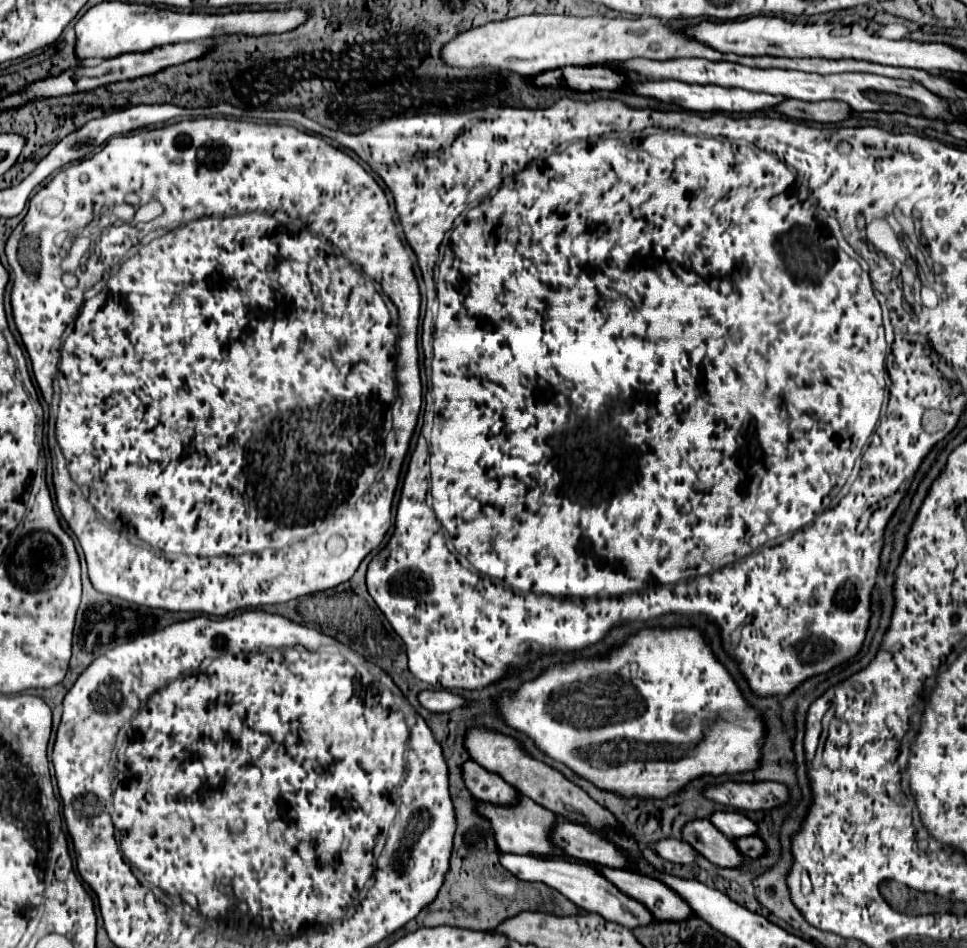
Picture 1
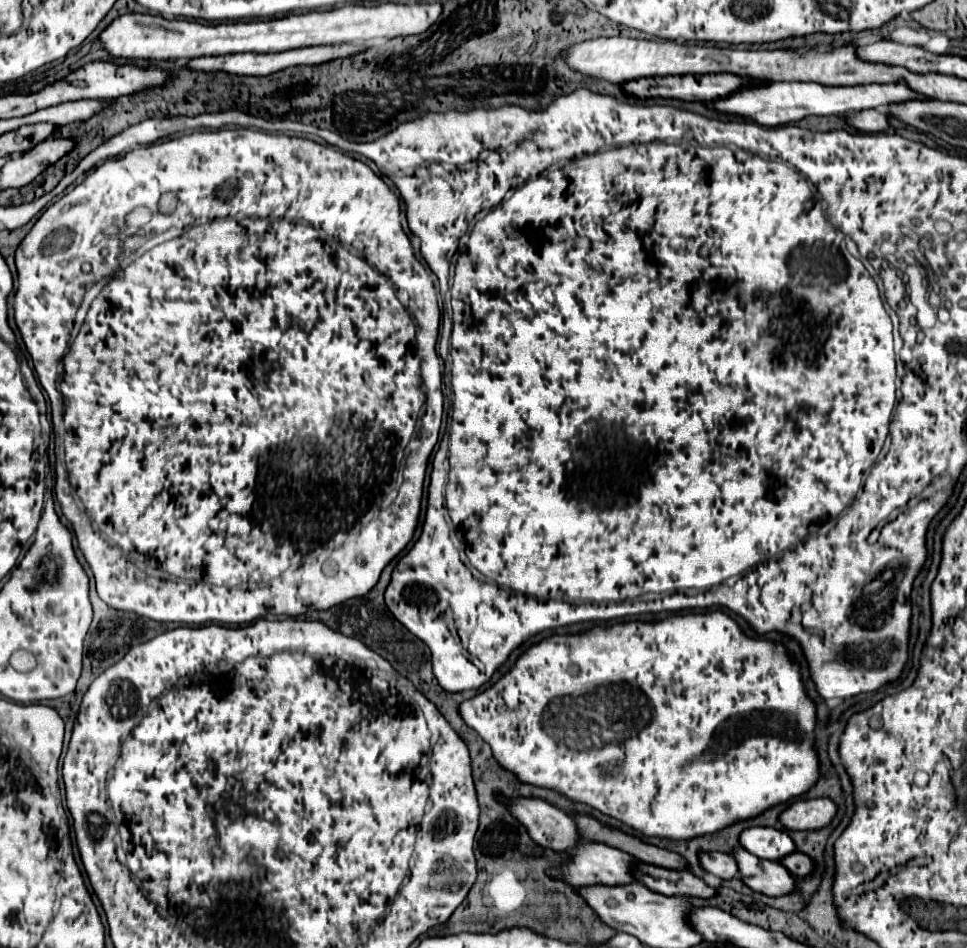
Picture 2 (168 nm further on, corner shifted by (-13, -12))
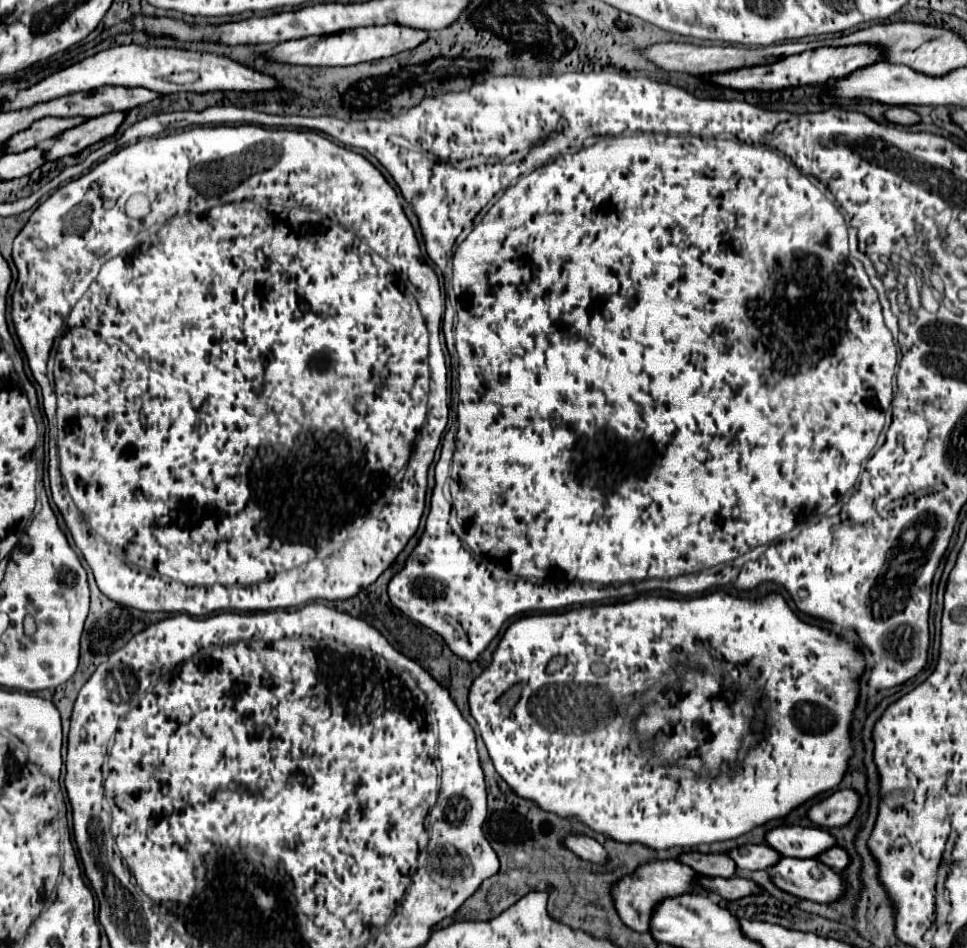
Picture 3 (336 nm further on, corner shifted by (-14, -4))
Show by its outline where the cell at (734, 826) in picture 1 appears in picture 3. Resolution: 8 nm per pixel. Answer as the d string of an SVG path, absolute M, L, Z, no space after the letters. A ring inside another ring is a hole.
M775 827L767 833L767 845L783 853L785 857L799 857L799 859L813 859L823 849L831 849L837 845L837 839L819 827Z

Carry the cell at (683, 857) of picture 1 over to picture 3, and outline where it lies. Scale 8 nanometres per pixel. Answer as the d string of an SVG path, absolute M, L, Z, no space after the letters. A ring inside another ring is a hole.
M743 845L735 847L731 853L731 859L737 863L739 869L769 869L775 865L775 861L781 859L781 853L771 849L769 845Z

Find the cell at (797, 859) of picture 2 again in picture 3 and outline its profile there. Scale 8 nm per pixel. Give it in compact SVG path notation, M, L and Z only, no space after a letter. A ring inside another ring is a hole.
M831 847L831 849L827 849L825 853L819 855L819 861L825 863L825 865L829 865L835 871L843 871L851 863L851 859L849 859L849 855L847 855L847 851L843 847Z

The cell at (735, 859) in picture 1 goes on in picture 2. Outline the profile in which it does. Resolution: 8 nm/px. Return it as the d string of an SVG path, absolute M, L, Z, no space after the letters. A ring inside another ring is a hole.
M736 847L732 857L738 865L738 879L752 891L764 893L768 897L788 895L794 889L792 875L776 861L762 861L750 855L746 849Z

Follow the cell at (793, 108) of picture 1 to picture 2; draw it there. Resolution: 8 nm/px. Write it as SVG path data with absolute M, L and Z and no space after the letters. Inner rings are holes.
M864 109L862 113L848 115L846 123L862 133L880 133L888 129L888 119L880 109Z

